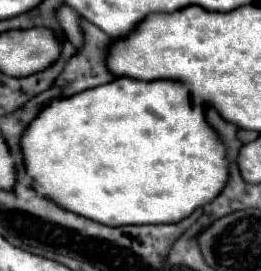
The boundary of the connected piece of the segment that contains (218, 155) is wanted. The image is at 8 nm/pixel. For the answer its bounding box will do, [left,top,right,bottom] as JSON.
[20,77,228,227]

